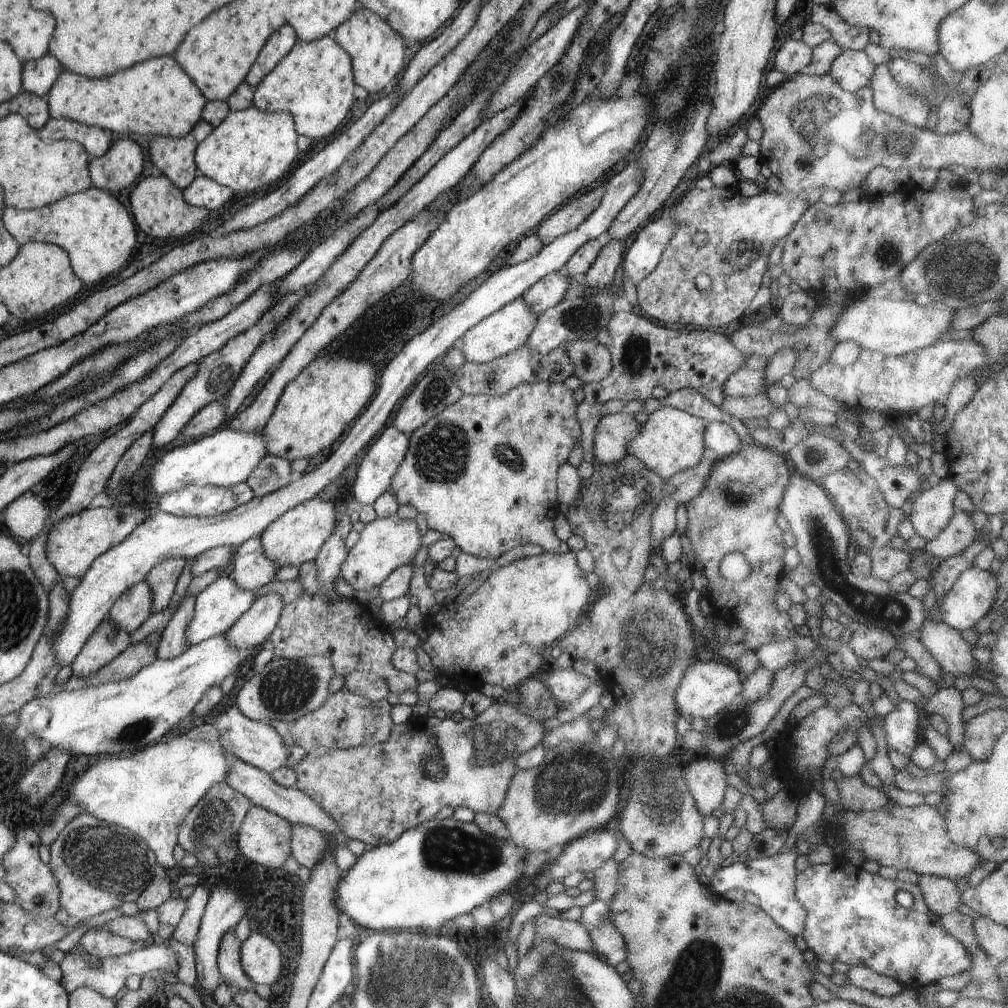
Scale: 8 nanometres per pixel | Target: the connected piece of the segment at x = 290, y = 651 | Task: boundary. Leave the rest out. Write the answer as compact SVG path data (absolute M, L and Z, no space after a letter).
M315 561L298 568L296 580L301 584L302 592L296 600L282 607L276 628L267 638L267 645L274 649L273 658L296 660L304 657L329 657L340 676L364 671L383 678L389 690L398 695L405 690L418 690L416 686L408 686L406 674L396 670L390 662L392 653L398 649L390 626L378 618L368 604L356 597L337 597L334 593L325 593Z

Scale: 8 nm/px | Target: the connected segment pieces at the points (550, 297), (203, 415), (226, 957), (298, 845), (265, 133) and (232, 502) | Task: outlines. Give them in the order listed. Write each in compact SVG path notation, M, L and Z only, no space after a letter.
M564 270L544 275L543 279L521 294L521 299L529 305L533 313L541 315L546 309L564 300L569 286L568 279L569 276Z
M223 400L207 404L199 410L181 430L182 438L198 438L212 432L226 420L225 405Z
M234 930L226 932L219 946L217 965L224 981L236 990L254 989L256 984L248 978L240 962L241 942Z
M296 823L291 828L291 855L299 866L312 870L316 863L329 851L329 843L317 828Z
M254 106L244 110L230 111L228 116L212 129L210 136L195 150L195 165L199 174L231 188L235 193L256 192L260 188L272 186L280 180L285 180L286 176L290 176L290 168L294 166L294 160L298 156L296 131L295 120L292 120L290 113L269 113Z
M246 482L231 487L188 485L163 494L157 510L179 517L211 517L230 512L254 496Z

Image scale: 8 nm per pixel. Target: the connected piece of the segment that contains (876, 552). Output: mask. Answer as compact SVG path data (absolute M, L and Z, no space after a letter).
M880 547L868 552L871 556L871 575L889 581L895 574L905 571L911 563L911 554L894 547Z

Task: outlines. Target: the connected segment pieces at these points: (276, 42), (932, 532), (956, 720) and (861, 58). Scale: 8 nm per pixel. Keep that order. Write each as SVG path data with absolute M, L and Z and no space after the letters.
M282 26L280 30L276 30L268 38L264 48L260 50L244 81L250 86L258 86L258 83L277 65L277 62L284 58L284 54L292 50L294 44L296 44L296 34L290 26Z
M946 478L921 491L908 515L916 534L928 541L938 536L957 511L953 500L958 490L955 482Z
M954 686L947 689L938 689L930 698L927 698L923 710L928 714L940 714L947 722L949 731L948 741L953 750L964 745L965 723L962 719L962 710L965 708L961 692Z
M843 51L830 67L829 74L849 93L868 86L877 66L864 51Z

